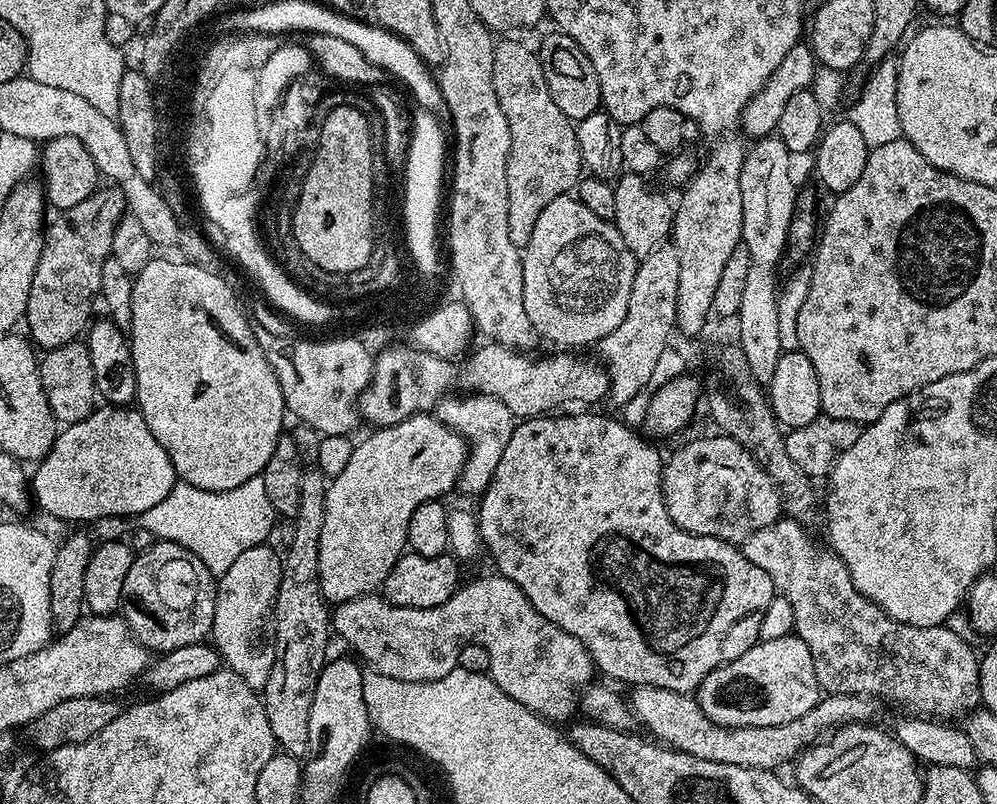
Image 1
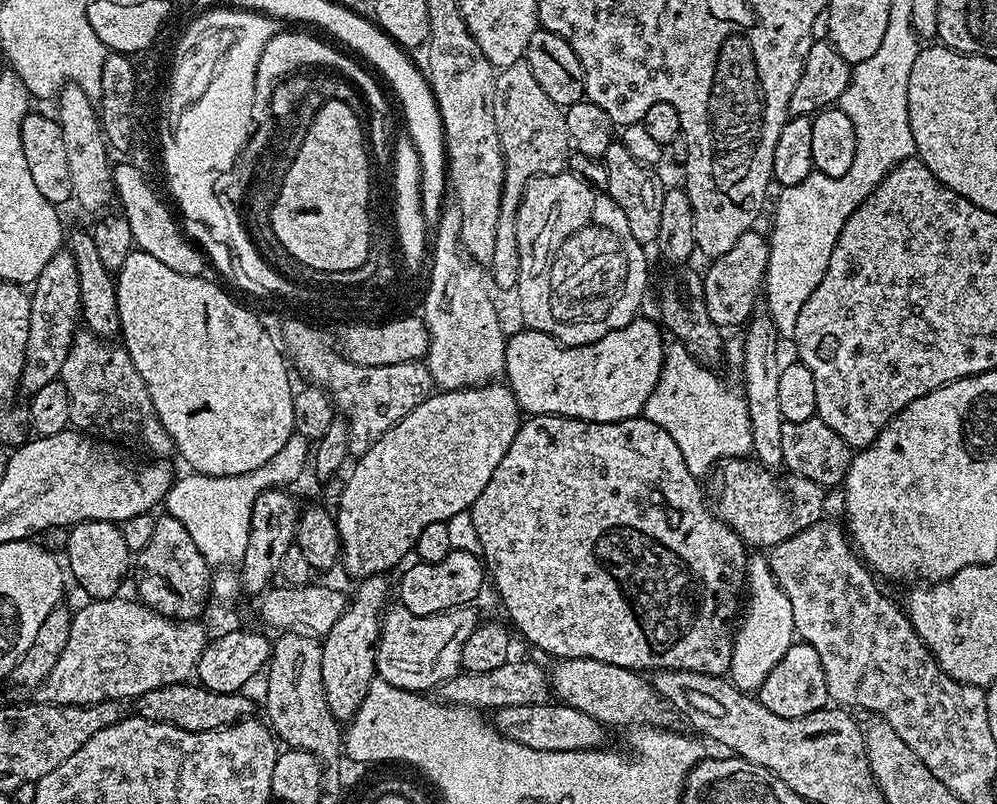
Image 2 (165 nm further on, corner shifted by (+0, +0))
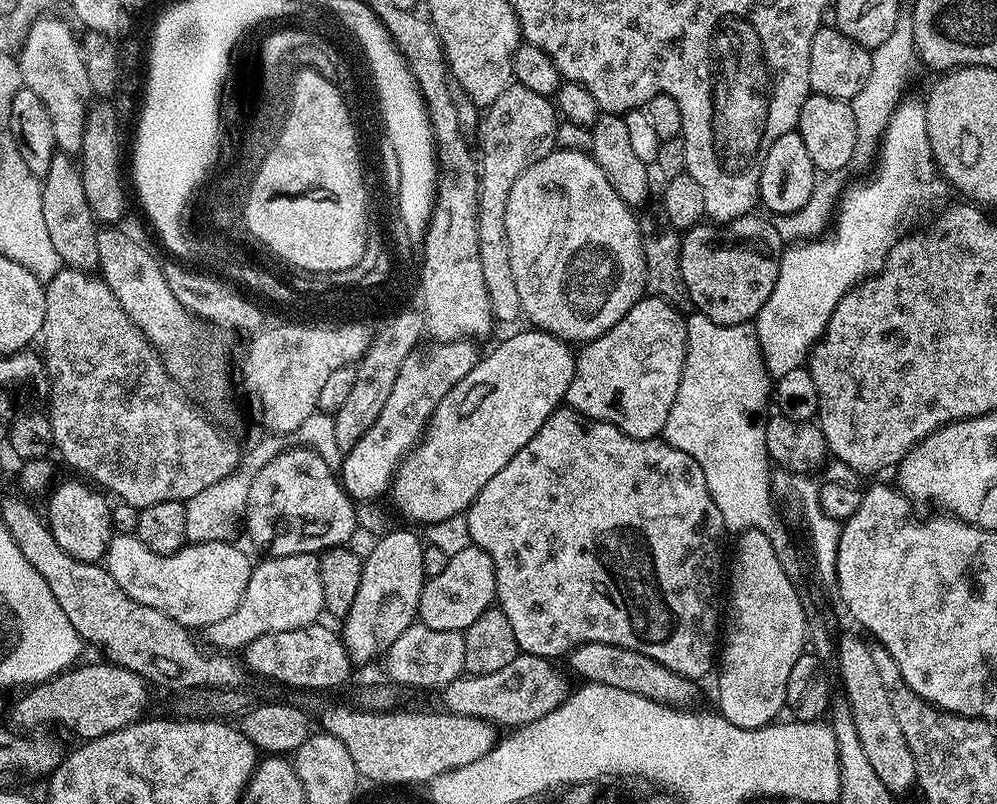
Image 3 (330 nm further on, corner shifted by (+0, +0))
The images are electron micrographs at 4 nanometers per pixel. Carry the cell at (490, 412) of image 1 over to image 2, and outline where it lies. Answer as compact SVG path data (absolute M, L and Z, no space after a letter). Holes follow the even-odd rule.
M455 207L443 209L439 224L435 225L436 245L430 248L430 275L422 303L422 319L428 328L428 354L426 363L430 378L437 389L453 392L459 388L479 388L482 384L504 376L506 331L500 325L496 304L488 293L486 272L475 260L469 258L460 246L460 217Z

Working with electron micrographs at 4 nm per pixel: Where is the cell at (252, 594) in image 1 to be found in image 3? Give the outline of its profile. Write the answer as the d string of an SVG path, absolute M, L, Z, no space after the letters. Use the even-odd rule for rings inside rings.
M288 446L279 452L262 470L250 486L248 507L242 520L248 523L248 536L269 557L289 556L290 554L310 554L327 552L329 548L338 548L349 543L348 539L358 532L355 520L355 508L351 496L340 485L337 473L322 462L322 458L313 448Z

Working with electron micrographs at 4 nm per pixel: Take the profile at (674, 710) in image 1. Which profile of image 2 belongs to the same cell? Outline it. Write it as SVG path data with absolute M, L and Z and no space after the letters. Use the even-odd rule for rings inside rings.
M594 658L557 659L553 664L556 665L550 668L550 683L555 699L574 710L582 710L582 714L590 714L590 718L600 724L632 724L668 730L678 720L677 713L652 689L651 683L631 668L598 662Z

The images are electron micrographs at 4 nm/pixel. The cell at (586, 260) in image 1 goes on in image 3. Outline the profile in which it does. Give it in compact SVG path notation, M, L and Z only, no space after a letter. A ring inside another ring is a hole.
M554 150L542 162L534 162L530 170L522 170L514 186L510 186L510 198L506 198L504 225L510 242L510 270L514 270L522 313L526 320L528 316L531 327L569 342L597 340L645 295L637 213L614 194L614 186L606 182L602 166L589 153Z

